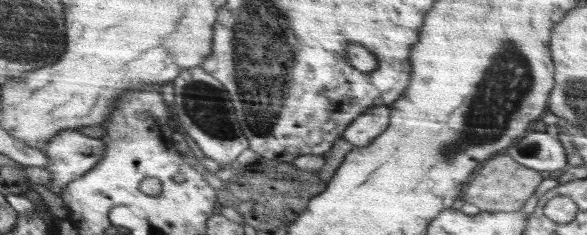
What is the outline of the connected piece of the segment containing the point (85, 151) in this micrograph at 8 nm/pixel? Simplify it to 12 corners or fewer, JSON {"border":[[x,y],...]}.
{"border":[[59,131],[43,150],[51,191],[74,182],[107,155],[82,131]]}

